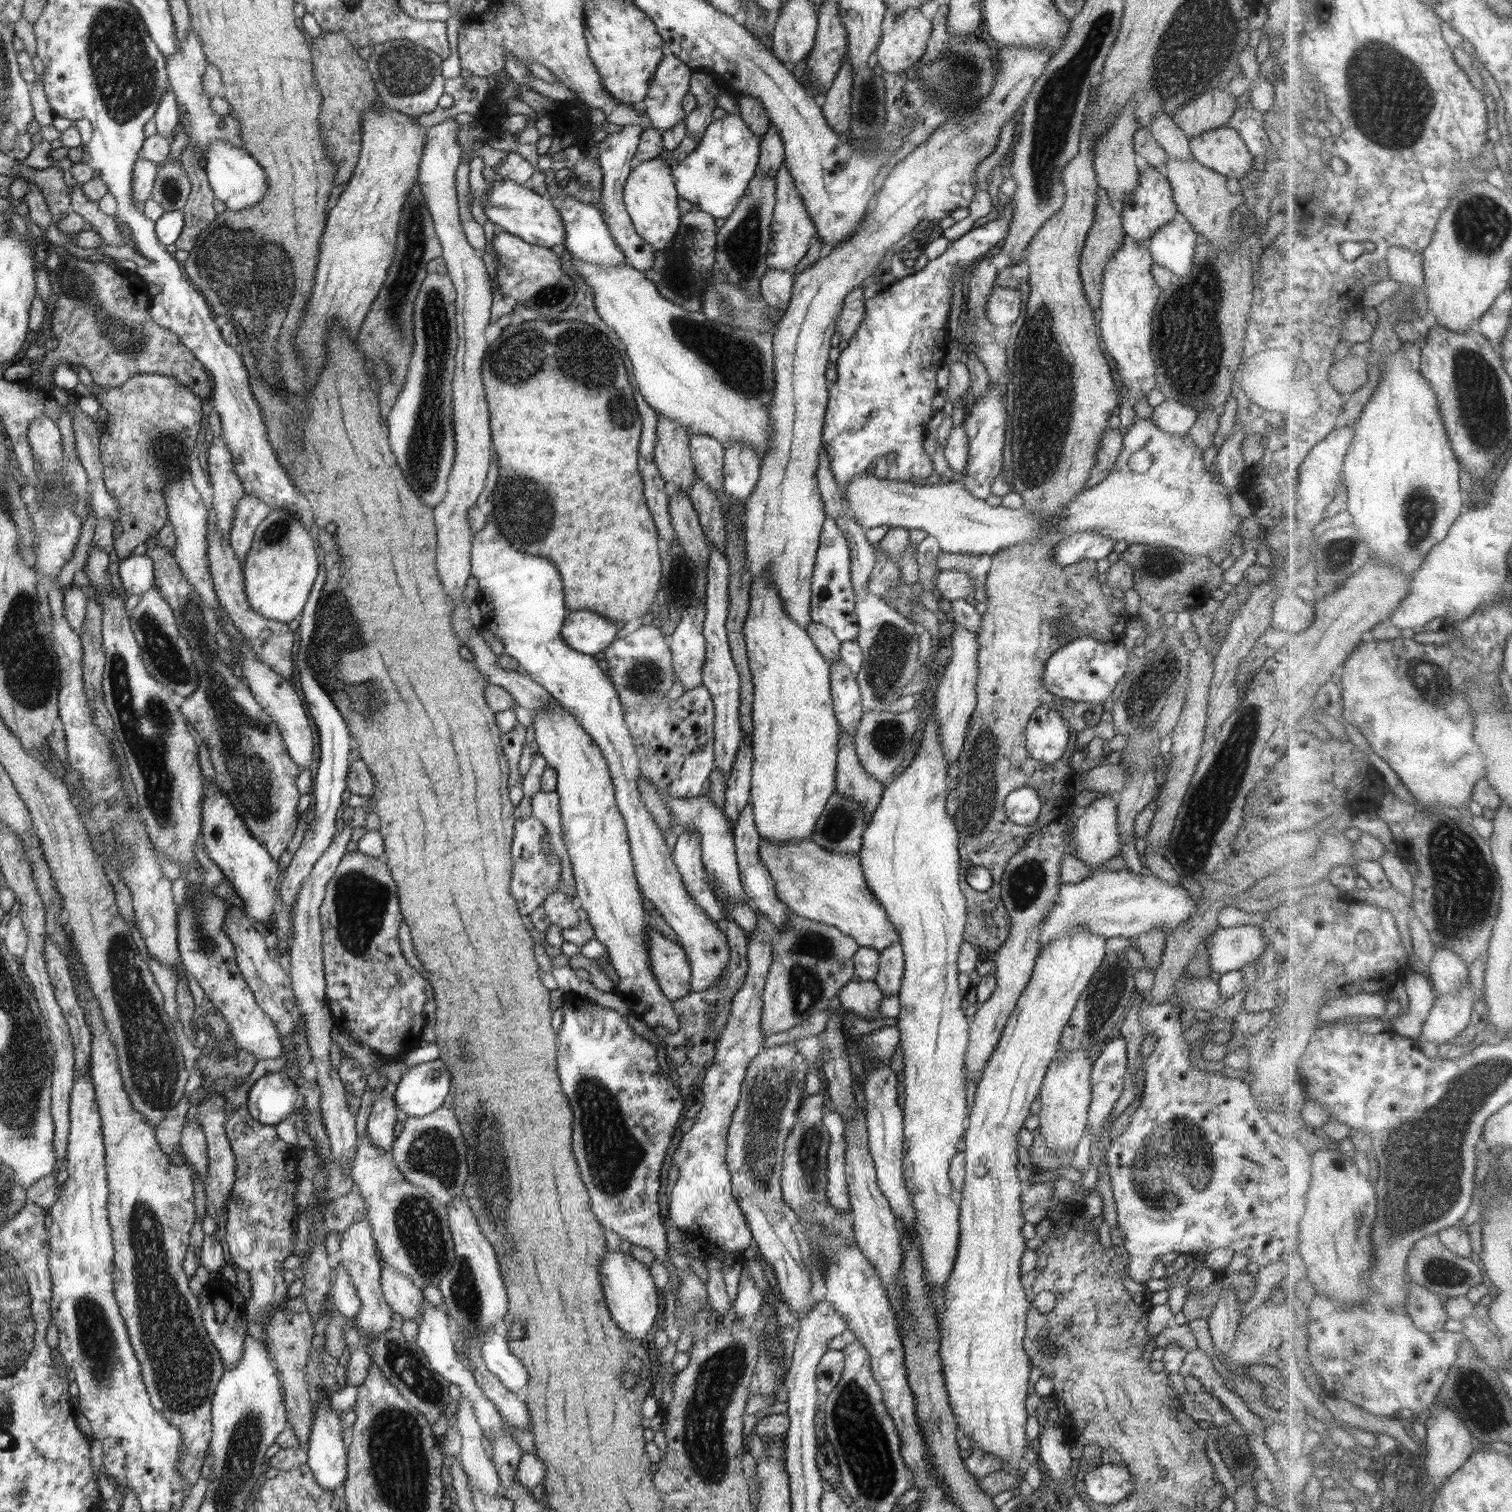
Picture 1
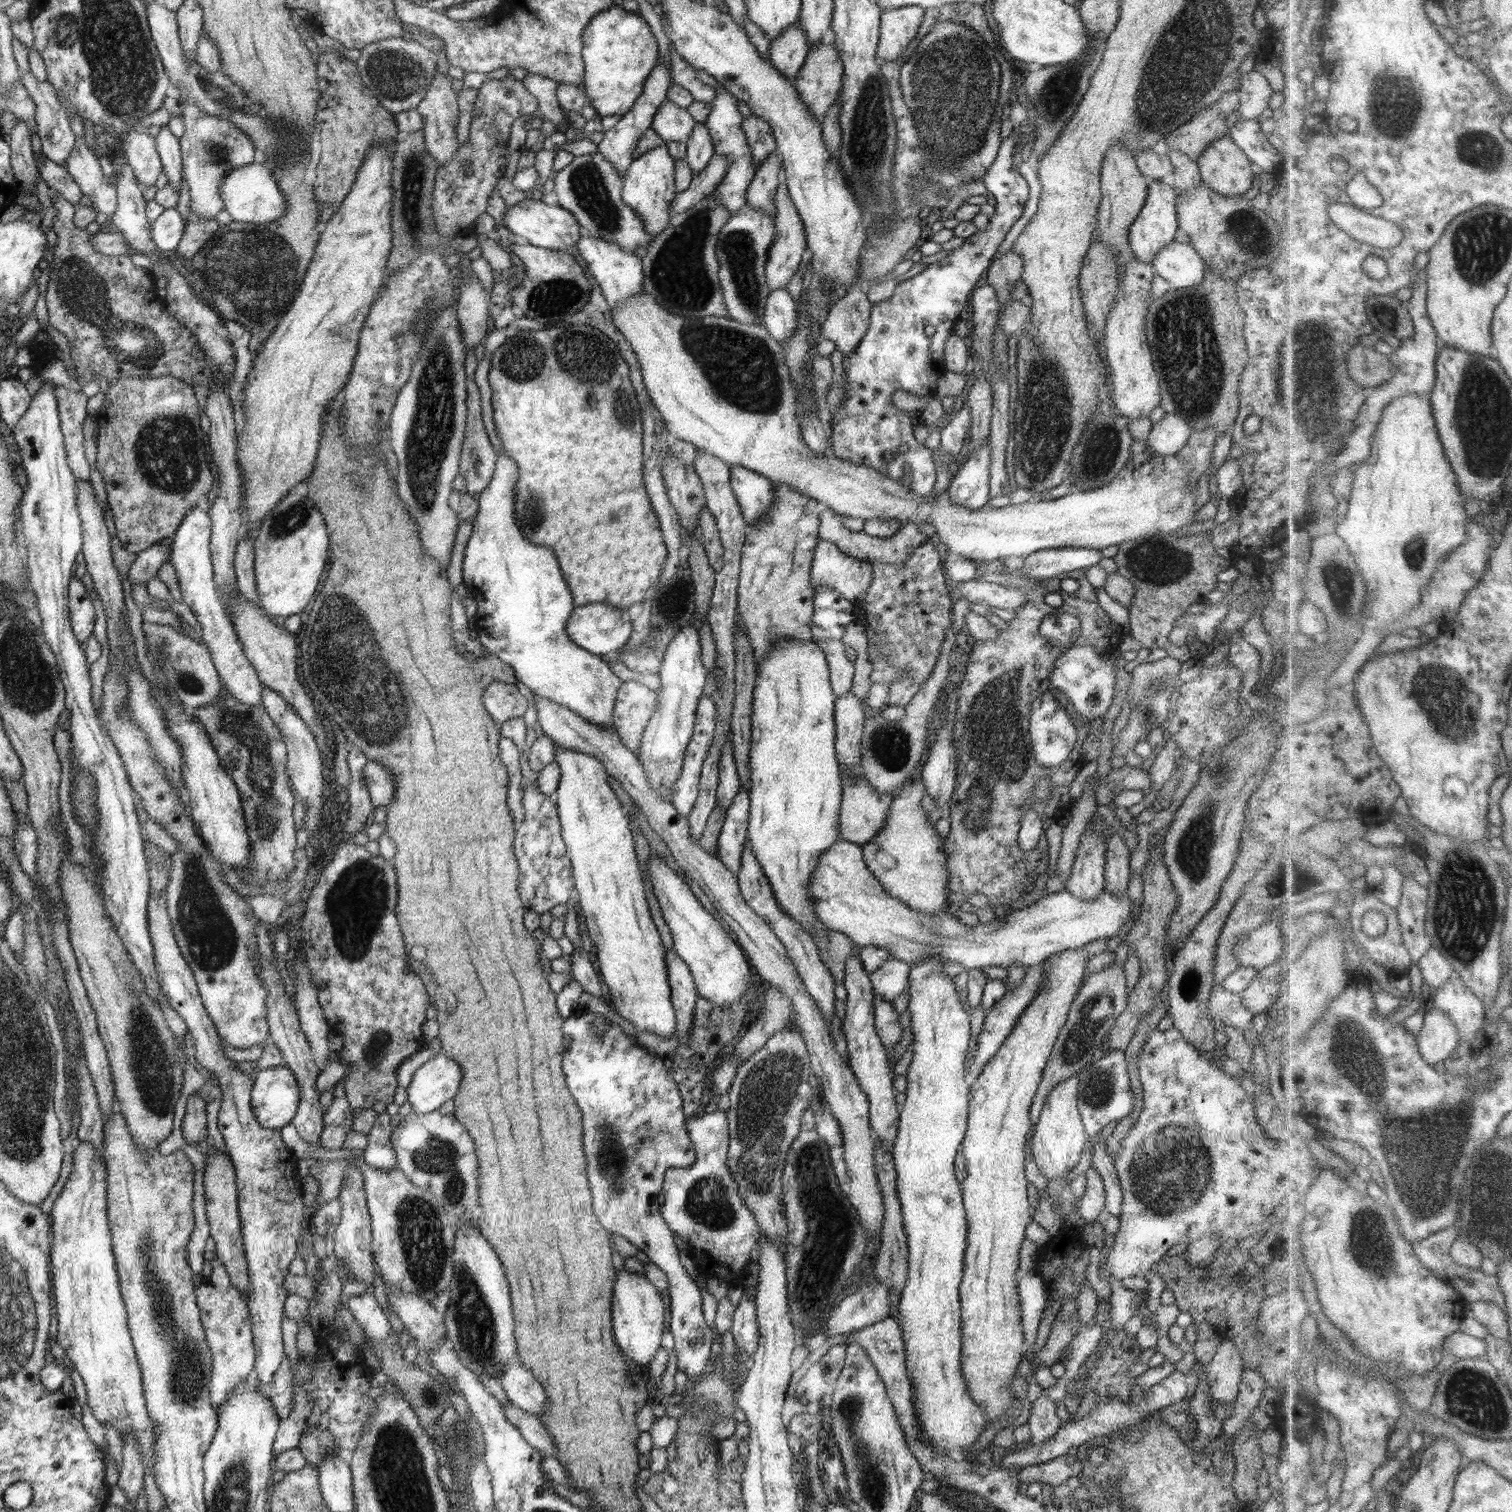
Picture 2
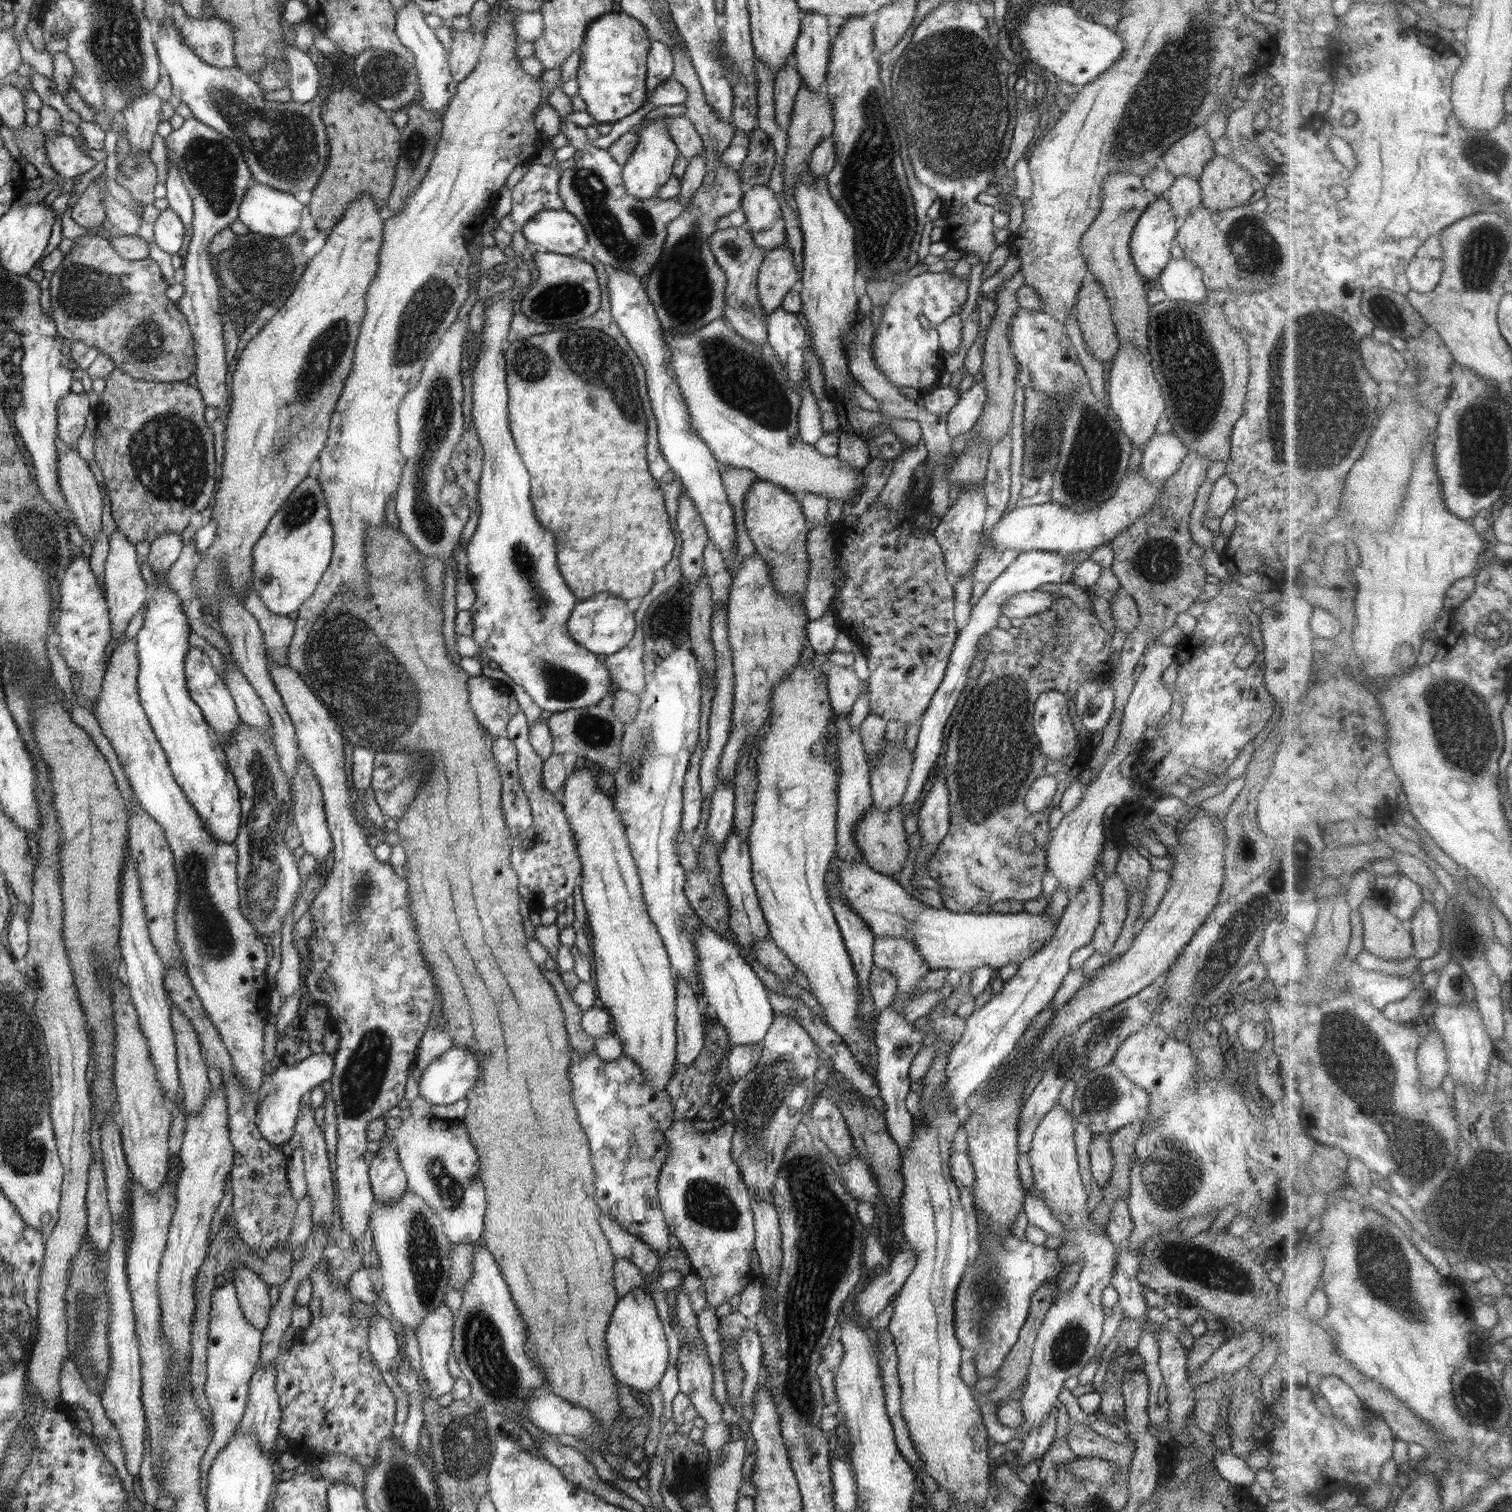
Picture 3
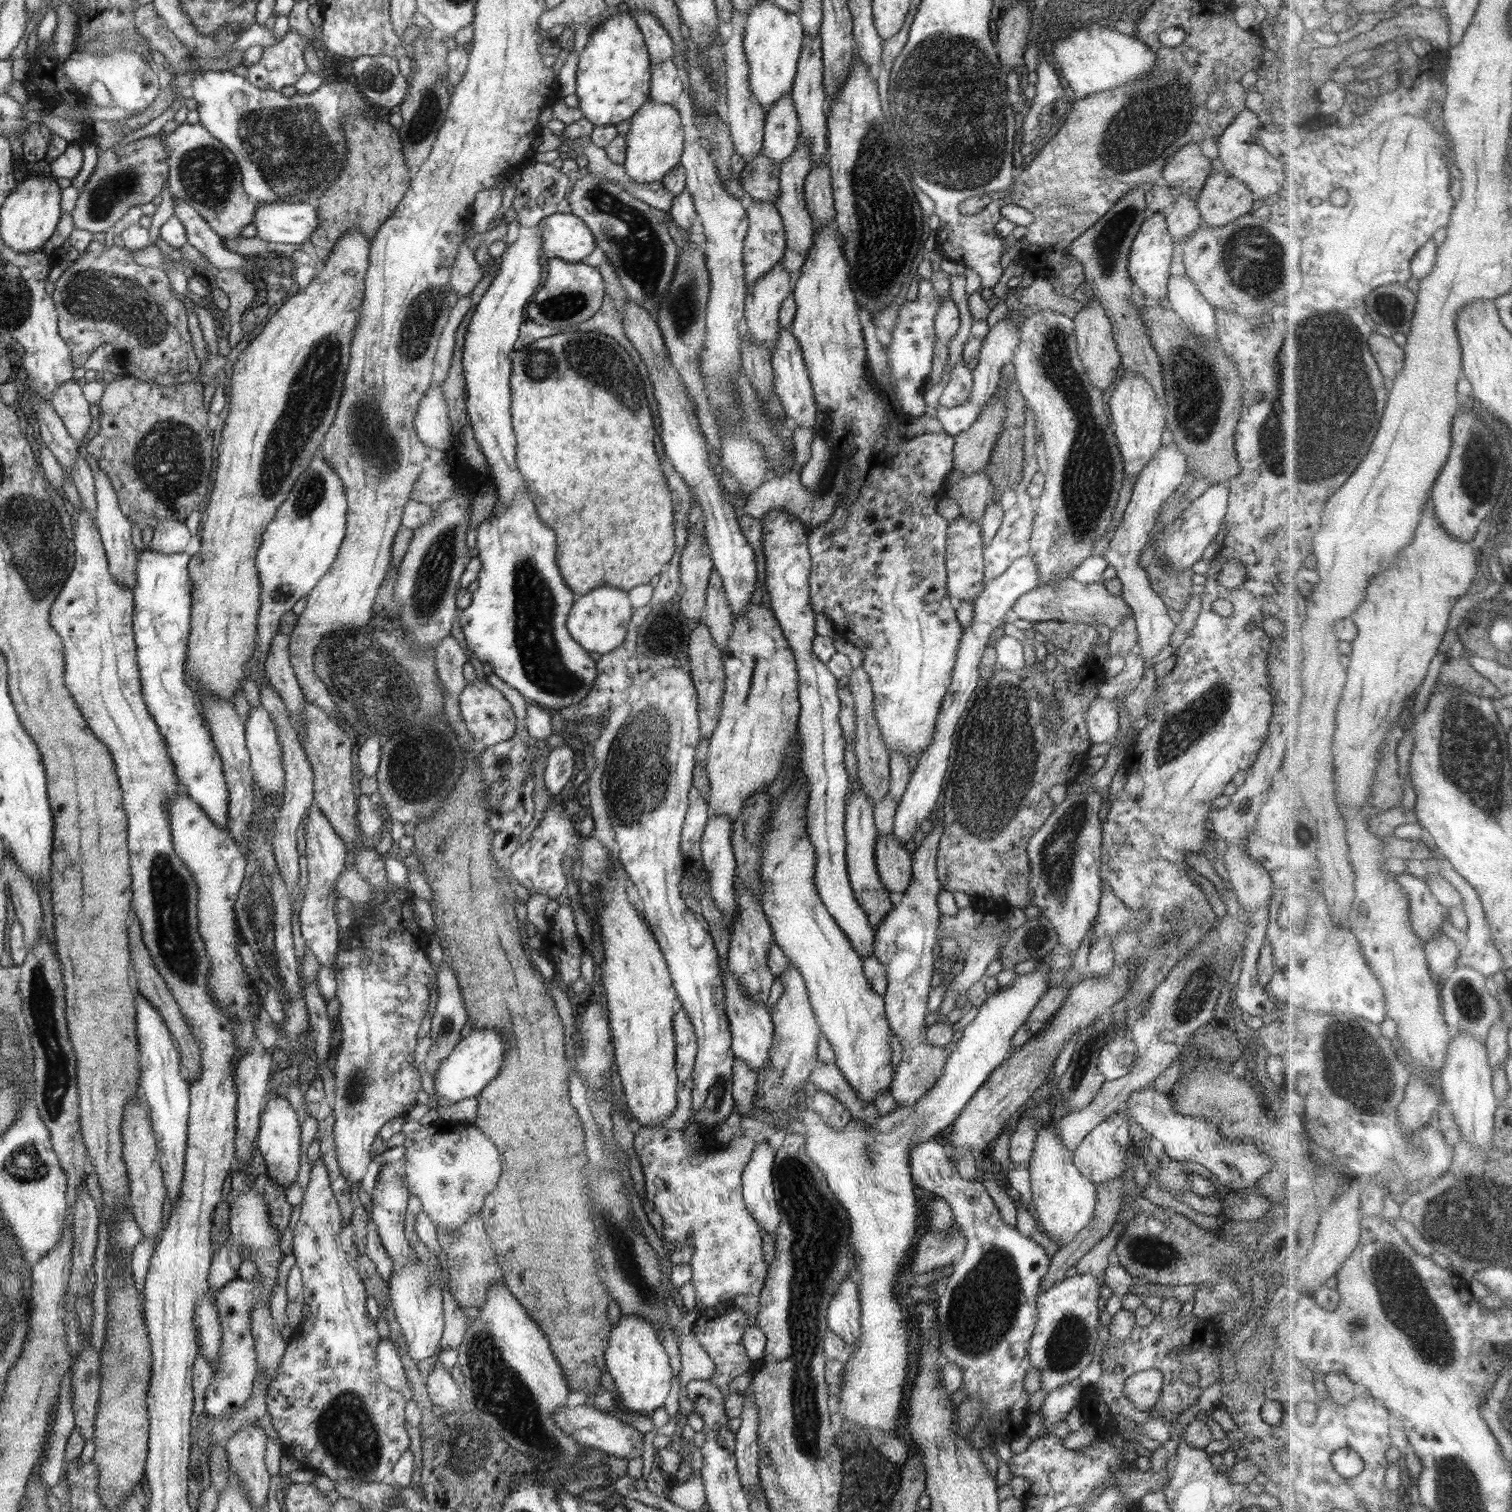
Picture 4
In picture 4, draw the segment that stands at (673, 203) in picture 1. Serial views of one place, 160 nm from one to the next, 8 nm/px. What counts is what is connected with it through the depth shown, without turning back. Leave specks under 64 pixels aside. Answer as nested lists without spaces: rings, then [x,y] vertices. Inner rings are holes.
[[[646,101],[631,118],[631,127],[625,136],[626,155],[624,169],[634,181],[661,181],[667,172],[680,163],[684,148],[684,129],[680,115],[672,104],[658,104]]]

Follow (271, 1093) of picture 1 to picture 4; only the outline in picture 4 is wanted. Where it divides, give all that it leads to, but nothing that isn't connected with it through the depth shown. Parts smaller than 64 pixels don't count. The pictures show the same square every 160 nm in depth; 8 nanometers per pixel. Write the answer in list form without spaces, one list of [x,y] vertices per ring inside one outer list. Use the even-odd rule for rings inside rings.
[[[276,1095],[266,1103],[261,1116],[257,1147],[261,1149],[266,1164],[268,1164],[270,1178],[286,1190],[296,1181],[298,1168],[300,1168],[300,1164],[298,1164],[298,1156],[300,1156],[300,1122],[298,1122],[298,1114],[294,1112],[288,1098]]]

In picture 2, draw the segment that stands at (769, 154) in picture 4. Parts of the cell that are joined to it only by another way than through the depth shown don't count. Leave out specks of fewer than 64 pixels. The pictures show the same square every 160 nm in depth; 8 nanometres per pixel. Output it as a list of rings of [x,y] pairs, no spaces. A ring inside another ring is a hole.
[[[799,21],[792,24],[792,28],[786,28],[780,38],[774,38],[770,46],[770,61],[780,73],[793,82],[798,71],[805,64],[809,54],[808,42],[804,38],[804,32],[800,28]]]

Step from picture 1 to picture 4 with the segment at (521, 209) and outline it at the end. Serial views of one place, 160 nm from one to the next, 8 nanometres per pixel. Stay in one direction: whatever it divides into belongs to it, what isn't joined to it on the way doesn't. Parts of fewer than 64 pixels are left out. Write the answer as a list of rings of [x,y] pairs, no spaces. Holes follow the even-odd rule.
[[[572,213],[547,216],[537,224],[537,227],[547,257],[582,263],[584,257],[593,252],[597,246],[590,227]]]

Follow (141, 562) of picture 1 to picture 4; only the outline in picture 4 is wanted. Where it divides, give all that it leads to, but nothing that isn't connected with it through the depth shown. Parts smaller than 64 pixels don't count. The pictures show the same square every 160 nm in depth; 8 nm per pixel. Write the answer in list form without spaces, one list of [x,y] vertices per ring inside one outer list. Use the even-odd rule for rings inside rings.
[[[166,519],[153,529],[154,537],[150,544],[150,550],[162,554],[176,554],[184,552],[188,542],[192,538],[186,522],[180,520]]]

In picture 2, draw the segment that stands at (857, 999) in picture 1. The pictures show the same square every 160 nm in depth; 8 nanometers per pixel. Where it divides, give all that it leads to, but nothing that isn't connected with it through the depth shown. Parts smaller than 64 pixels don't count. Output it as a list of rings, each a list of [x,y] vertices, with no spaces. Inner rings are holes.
[[[874,996],[875,1030],[886,1050],[886,1054],[894,1050],[902,1039],[902,1026],[900,1026],[899,1015],[894,1010],[890,1001],[880,996]]]

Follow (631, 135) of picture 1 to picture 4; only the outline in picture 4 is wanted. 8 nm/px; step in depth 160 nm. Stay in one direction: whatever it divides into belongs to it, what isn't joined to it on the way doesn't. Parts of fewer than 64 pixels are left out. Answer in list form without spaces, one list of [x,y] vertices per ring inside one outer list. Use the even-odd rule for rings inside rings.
[[[630,8],[630,16],[638,21],[638,27],[644,36],[645,44],[649,53],[650,63],[656,64],[668,61],[674,57],[674,40],[668,31],[660,25],[658,19],[647,10]]]

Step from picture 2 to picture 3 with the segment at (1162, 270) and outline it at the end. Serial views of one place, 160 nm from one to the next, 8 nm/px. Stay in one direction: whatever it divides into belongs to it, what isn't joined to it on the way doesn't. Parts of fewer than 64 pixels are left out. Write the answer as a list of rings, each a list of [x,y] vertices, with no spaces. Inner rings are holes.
[[[1186,257],[1171,258],[1158,279],[1168,299],[1186,301],[1186,304],[1202,304],[1207,298],[1203,272]]]

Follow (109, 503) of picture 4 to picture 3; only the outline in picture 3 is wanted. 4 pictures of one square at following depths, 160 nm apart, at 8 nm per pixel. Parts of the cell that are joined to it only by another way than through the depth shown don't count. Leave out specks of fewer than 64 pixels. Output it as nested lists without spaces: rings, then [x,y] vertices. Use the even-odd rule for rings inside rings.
[[[116,528],[109,540],[110,549],[106,560],[104,581],[109,617],[113,621],[112,639],[119,639],[126,632],[130,619],[142,608],[142,604],[146,604],[151,587],[142,578],[135,546],[120,533],[120,529]]]

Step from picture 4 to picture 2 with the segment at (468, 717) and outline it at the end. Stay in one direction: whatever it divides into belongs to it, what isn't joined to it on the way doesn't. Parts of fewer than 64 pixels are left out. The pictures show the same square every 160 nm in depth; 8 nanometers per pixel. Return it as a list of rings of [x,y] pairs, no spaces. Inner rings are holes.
[[[491,682],[484,691],[483,703],[490,716],[502,724],[510,718],[523,716],[528,708],[524,696],[515,683]]]

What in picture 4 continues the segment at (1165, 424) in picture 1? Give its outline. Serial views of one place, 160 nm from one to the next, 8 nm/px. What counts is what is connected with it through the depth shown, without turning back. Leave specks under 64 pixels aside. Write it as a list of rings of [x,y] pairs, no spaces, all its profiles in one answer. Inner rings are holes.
[[[1174,442],[1169,445],[1160,445],[1157,453],[1137,476],[1128,508],[1110,540],[1106,553],[1101,555],[1108,565],[1115,568],[1117,578],[1123,584],[1121,597],[1133,613],[1137,626],[1137,648],[1139,655],[1146,662],[1146,667],[1153,666],[1151,663],[1153,656],[1158,655],[1164,645],[1169,645],[1175,624],[1166,613],[1168,607],[1159,594],[1152,590],[1148,575],[1140,567],[1140,553],[1150,540],[1150,532],[1154,530],[1160,508],[1183,483],[1187,470],[1186,457]]]

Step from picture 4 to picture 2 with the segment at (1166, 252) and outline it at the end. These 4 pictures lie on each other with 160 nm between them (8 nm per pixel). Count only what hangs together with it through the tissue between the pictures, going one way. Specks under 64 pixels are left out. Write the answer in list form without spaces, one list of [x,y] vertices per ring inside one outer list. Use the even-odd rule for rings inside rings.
[[[1149,181],[1144,206],[1140,209],[1138,216],[1134,219],[1134,222],[1130,225],[1128,231],[1129,248],[1132,250],[1134,256],[1138,257],[1138,260],[1151,263],[1154,255],[1161,248],[1164,248],[1167,244],[1174,242],[1174,234],[1176,234],[1176,230],[1179,230],[1179,222],[1176,212],[1178,201],[1178,192],[1170,185],[1163,181]]]

